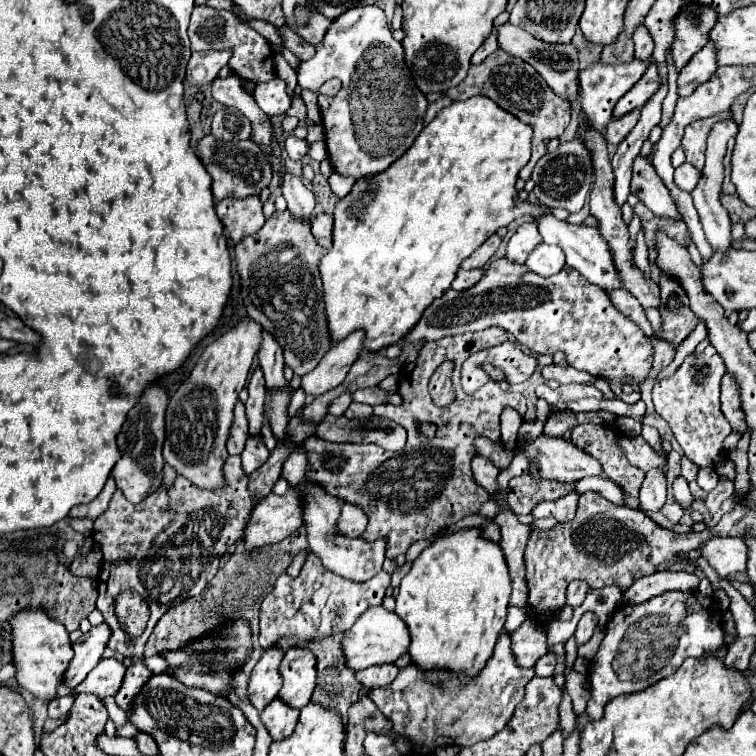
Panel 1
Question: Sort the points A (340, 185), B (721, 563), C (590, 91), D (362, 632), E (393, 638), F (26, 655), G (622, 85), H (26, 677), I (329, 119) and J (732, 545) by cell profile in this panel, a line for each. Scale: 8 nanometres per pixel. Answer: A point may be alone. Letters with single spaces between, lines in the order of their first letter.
A
B J
C G
D E
F H
I

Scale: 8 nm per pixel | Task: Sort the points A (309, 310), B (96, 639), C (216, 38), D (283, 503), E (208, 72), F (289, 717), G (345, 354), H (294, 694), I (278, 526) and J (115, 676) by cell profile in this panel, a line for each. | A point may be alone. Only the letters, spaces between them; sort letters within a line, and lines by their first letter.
A
B
C
D I
E
F
G
H
J

